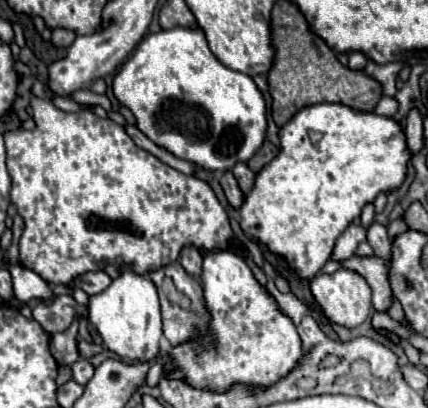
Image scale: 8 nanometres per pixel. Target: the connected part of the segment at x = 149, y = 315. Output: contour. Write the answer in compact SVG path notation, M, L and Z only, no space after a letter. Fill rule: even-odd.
M121 268L121 276L115 278L105 292L91 296L89 320L105 340L105 346L121 358L131 362L149 362L159 354L163 328L157 290L149 278L139 276L129 268Z

